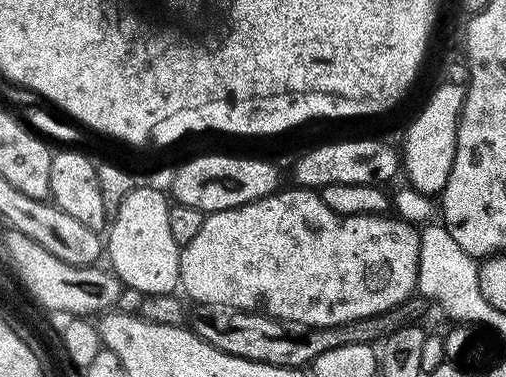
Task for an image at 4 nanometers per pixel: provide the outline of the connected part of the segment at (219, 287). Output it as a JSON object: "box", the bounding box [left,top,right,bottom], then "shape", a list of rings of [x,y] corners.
{"box":[179,187,419,329],"shape":[[[302,187],[280,188],[267,197],[233,207],[229,211],[206,214],[201,223],[201,232],[179,251],[179,284],[182,292],[187,292],[195,303],[223,305],[227,309],[243,310],[249,313],[266,314],[276,321],[303,325],[310,329],[333,328],[335,325],[349,323],[351,320],[387,315],[416,292],[419,284],[419,229],[414,224],[391,215],[377,213],[358,213],[344,217],[335,213],[323,202],[322,196],[314,189]]]}

